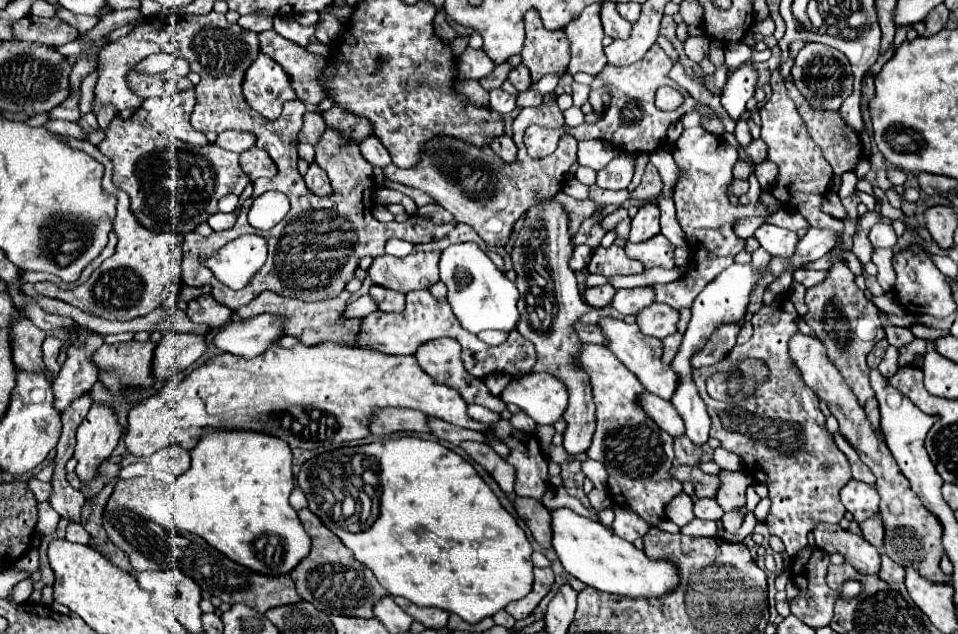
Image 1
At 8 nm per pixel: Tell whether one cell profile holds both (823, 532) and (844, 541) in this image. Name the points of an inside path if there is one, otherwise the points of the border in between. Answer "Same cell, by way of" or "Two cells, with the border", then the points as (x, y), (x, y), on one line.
Same cell, by way of (834, 538)

